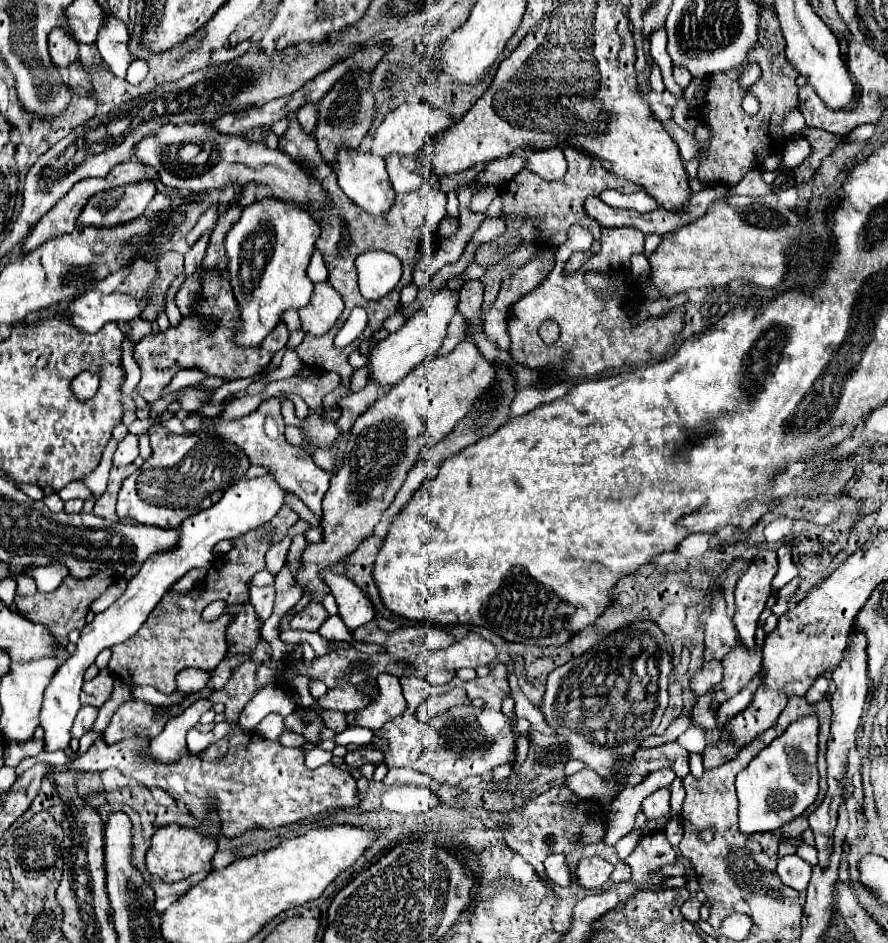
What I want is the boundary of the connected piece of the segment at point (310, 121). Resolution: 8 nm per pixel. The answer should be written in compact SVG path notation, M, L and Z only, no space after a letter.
M307 103L297 111L297 121L303 131L311 133L317 127L317 103Z

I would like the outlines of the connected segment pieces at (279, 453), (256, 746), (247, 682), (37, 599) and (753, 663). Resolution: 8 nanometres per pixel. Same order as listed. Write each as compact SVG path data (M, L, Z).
M271 397L271 399L263 401L253 413L237 419L237 421L219 421L219 423L211 425L211 431L225 437L231 443L235 443L239 449L243 449L249 455L251 463L269 467L271 473L277 475L277 483L281 483L283 489L295 493L311 511L315 511L315 515L321 517L321 499L329 489L331 475L327 471L319 469L303 447L293 447L293 445L285 443L285 439L283 439L285 423L283 423L283 415L281 415L279 397Z
M235 729L227 739L211 745L203 755L187 755L183 763L175 767L159 767L157 763L139 763L135 759L135 747L143 747L147 739L127 739L123 743L107 745L97 741L83 757L71 763L71 771L97 773L107 767L121 769L127 777L133 777L145 787L159 787L167 791L175 801L185 803L189 813L201 823L207 821L209 811L217 813L221 833L225 837L239 837L253 829L277 829L313 817L329 809L353 809L359 807L359 793L355 779L327 763L319 769L307 769L303 765L303 749L283 747L277 741L267 741L257 733L243 733Z
M249 657L247 661L241 663L241 667L237 667L227 685L223 689L215 689L209 699L211 703L223 703L225 705L225 719L231 723L231 721L237 721L239 713L243 711L243 707L253 699L253 695L261 689L255 681L255 671L259 665L267 665L271 659L263 661L263 663L257 663L253 657Z
M99 571L87 579L77 579L77 577L67 577L63 581L63 587L59 587L59 591L53 591L53 593L35 593L35 595L25 595L25 597L15 597L15 605L17 605L17 611L31 619L33 623L43 623L47 627L51 627L51 631L55 631L55 637L59 639L59 643L67 645L69 639L67 639L67 633L71 629L83 629L85 627L85 617L89 613L89 603L93 599L97 599L113 581L117 579L115 571Z
M741 641L725 655L723 659L725 677L723 687L729 697L733 697L737 691L741 691L757 673L761 667L761 651L759 649L747 649Z

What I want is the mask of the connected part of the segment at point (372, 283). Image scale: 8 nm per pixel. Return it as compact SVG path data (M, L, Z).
M369 251L357 259L359 289L365 299L381 299L401 277L401 263L385 251Z

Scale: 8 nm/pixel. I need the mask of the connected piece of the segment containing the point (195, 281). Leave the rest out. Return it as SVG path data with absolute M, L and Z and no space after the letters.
M195 271L193 275L189 275L189 277L185 279L185 283L181 285L177 297L175 297L175 303L177 303L179 309L181 309L181 315L191 315L191 313L193 313L193 305L195 305L197 293L201 291L199 277L201 277L201 271Z

